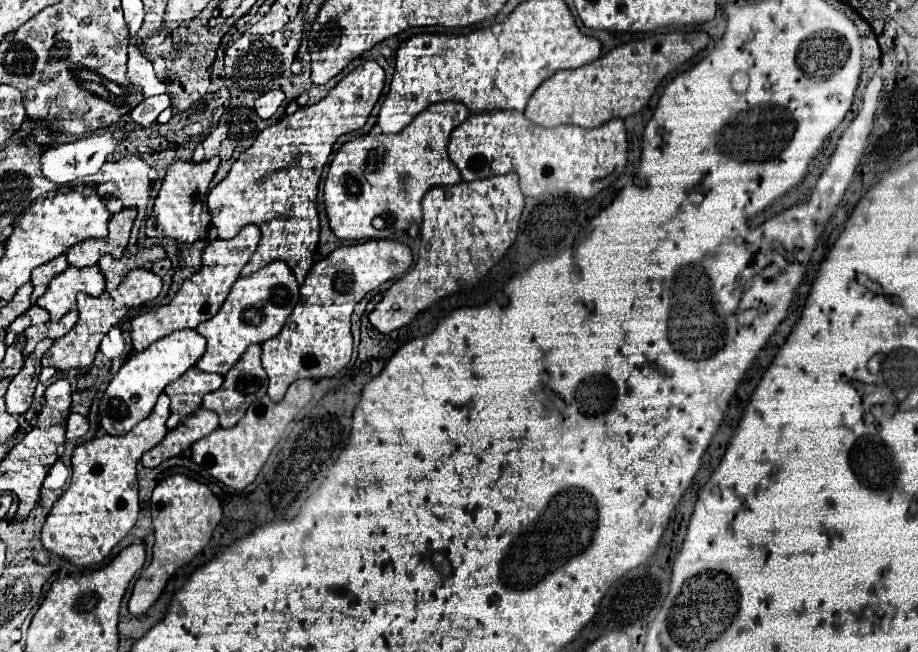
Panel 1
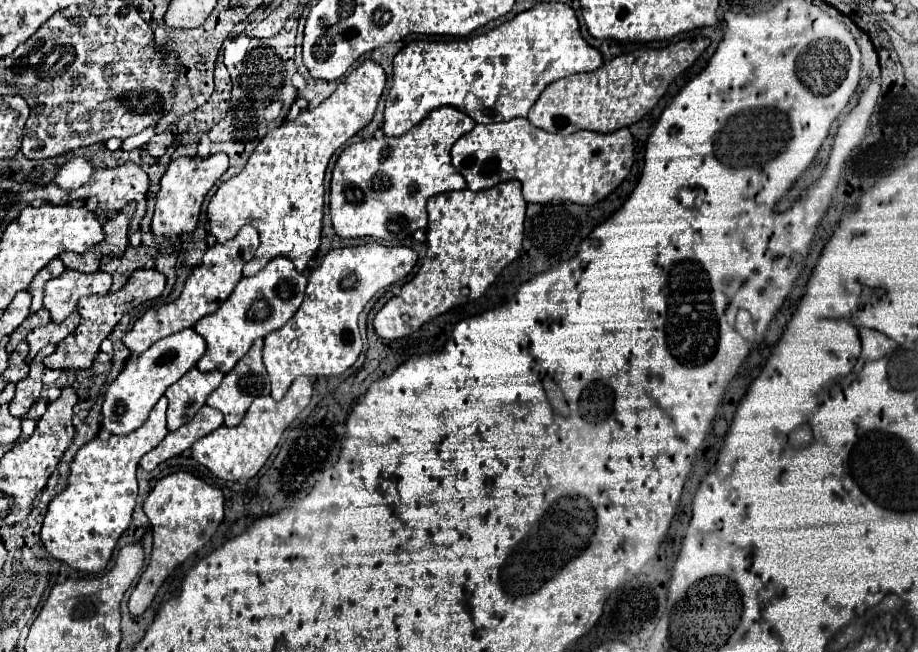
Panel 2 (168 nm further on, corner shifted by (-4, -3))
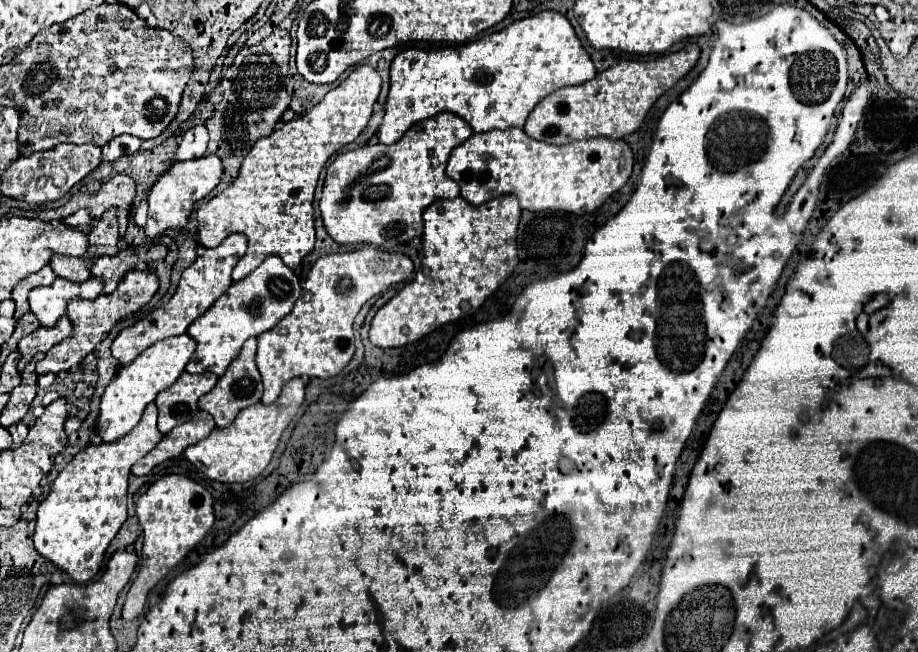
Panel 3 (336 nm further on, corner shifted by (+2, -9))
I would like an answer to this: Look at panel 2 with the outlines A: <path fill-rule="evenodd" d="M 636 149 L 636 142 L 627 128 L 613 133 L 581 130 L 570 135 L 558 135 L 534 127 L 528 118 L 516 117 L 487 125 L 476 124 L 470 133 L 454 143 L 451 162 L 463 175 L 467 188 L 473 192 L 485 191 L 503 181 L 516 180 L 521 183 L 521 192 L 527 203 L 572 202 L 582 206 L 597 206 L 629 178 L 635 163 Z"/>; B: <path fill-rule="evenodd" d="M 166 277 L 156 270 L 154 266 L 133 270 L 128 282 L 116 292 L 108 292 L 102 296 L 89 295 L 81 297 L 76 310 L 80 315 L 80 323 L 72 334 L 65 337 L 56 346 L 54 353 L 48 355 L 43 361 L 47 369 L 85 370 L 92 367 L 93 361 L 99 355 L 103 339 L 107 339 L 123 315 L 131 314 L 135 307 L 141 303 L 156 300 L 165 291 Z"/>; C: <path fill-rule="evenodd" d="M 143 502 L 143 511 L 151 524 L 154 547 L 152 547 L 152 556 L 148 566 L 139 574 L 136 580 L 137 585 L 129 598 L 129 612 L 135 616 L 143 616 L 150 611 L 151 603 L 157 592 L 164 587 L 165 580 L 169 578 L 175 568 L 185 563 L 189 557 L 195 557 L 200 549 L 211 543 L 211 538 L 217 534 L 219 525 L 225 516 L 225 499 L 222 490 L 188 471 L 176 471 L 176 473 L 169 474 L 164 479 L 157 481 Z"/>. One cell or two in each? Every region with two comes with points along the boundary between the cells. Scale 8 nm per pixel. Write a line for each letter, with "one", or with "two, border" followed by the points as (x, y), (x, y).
A: one
B: one
C: one

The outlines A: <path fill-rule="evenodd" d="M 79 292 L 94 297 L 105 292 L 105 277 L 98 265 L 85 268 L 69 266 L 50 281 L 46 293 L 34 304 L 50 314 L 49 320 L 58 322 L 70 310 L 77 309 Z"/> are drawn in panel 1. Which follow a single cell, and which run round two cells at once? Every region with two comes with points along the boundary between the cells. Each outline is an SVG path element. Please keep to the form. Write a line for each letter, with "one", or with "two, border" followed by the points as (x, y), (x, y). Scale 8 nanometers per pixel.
A: one

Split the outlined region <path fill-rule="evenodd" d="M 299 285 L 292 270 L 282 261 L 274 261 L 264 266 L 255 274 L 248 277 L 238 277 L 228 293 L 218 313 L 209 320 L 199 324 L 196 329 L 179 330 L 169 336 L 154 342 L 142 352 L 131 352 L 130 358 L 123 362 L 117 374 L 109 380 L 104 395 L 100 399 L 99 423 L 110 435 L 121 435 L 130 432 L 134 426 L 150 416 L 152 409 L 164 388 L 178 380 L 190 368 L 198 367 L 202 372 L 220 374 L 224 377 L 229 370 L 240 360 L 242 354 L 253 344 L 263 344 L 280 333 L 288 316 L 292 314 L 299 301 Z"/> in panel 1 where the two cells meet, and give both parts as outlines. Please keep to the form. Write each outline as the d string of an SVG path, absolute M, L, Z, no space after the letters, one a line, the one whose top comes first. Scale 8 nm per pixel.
M274 261L248 277L238 277L218 313L196 327L196 331L207 340L207 347L206 352L202 358L198 359L195 366L202 372L226 376L250 345L263 344L266 340L271 340L280 333L288 316L294 311L299 298L299 285L296 277L282 261Z
M196 329L179 330L154 342L142 352L131 352L117 374L109 380L100 399L99 423L110 435L130 432L150 416L164 388L194 367L206 352L207 340Z

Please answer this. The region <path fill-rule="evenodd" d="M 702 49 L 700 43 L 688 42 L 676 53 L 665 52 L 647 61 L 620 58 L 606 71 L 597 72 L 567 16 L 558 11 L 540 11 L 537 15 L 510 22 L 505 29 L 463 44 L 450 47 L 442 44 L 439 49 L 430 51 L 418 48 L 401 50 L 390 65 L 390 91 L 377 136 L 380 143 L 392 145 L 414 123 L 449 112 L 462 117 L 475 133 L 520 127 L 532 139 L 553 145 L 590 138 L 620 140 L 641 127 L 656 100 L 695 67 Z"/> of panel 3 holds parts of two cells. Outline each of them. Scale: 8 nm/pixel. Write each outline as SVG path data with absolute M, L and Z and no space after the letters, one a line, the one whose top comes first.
M545 10L540 11L537 15L531 15L530 17L526 17L524 19L518 19L516 21L510 22L510 25L505 29L501 29L496 31L495 33L490 33L490 35L484 35L484 37L474 38L471 40L467 40L467 42L463 42L463 44L456 44L450 47L442 44L438 49L430 49L430 51L418 48L408 48L401 50L392 63L389 69L390 74L390 91L387 95L385 112L383 116L383 121L380 124L380 128L378 128L377 136L380 143L384 145L392 145L399 141L404 133L410 129L411 125L414 123L418 123L418 121L422 121L428 117L433 117L434 115L438 115L438 113L456 113L459 117L462 117L463 121L466 121L470 127L472 127L473 132L475 133L484 133L485 131L492 130L504 130L509 127L520 127L524 128L525 121L532 112L532 109L536 107L536 104L540 102L540 100L544 99L550 93L554 93L558 89L562 87L579 85L581 83L588 82L590 79L596 77L597 70L592 62L592 58L589 53L584 50L580 39L576 36L576 32L572 25L567 19L567 16L562 15L562 13L558 13L558 11Z
M688 42L683 49L656 55L655 59L623 60L579 85L562 87L540 100L528 115L524 132L532 139L564 145L581 139L620 140L635 133L657 99L683 79L699 61L703 47Z

